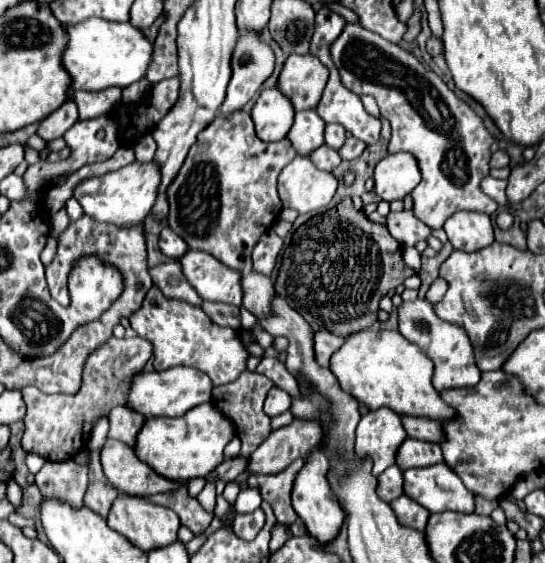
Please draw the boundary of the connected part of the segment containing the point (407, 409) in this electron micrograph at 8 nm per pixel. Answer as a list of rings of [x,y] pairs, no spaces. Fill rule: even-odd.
[[[366,329],[346,337],[342,349],[334,353],[334,359],[330,359],[330,369],[336,373],[340,387],[370,411],[390,407],[398,415],[428,417],[434,421],[448,421],[456,415],[432,385],[432,361],[398,331]]]

